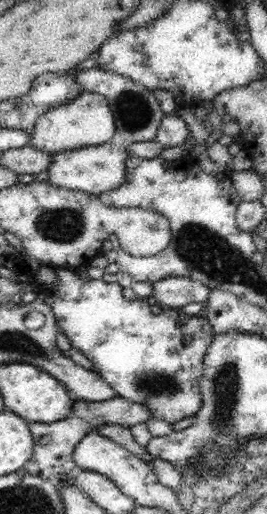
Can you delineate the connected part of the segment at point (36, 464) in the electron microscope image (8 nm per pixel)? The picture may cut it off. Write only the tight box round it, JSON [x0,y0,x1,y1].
[22,395,150,480]

